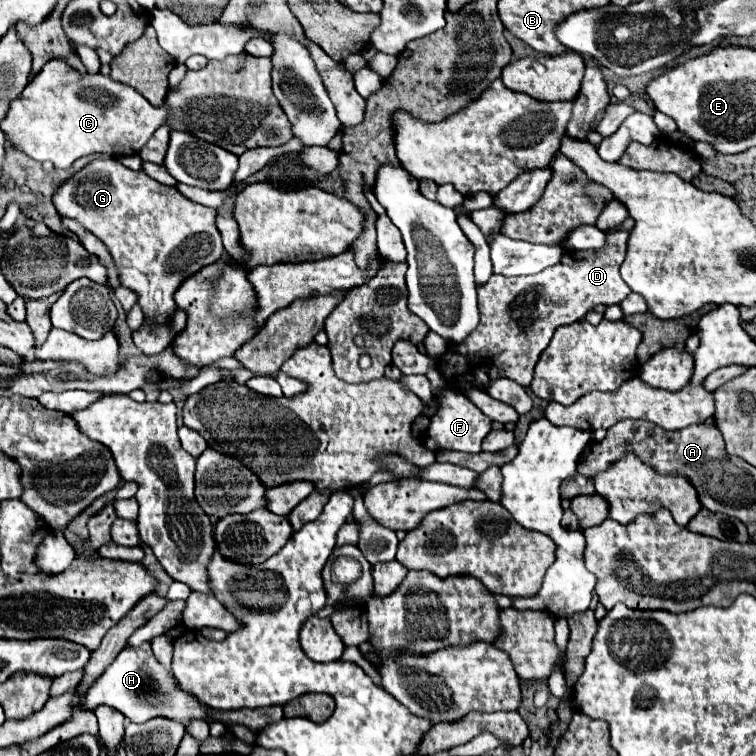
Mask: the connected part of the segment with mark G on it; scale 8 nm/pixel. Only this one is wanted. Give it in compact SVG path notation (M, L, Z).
M114 158L88 162L56 188L52 202L62 216L78 220L108 246L122 286L138 294L138 304L152 324L164 322L176 310L172 296L188 276L224 256L214 224L216 210L188 200L174 186L162 186Z

